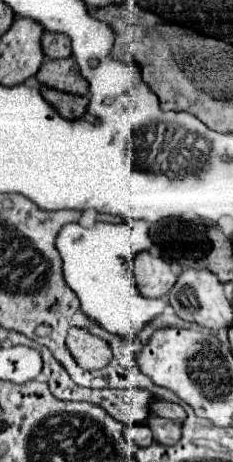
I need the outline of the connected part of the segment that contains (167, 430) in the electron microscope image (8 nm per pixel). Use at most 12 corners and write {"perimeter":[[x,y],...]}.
{"perimeter":[[152,413],[146,425],[154,441],[174,445],[182,439],[182,427]]}

